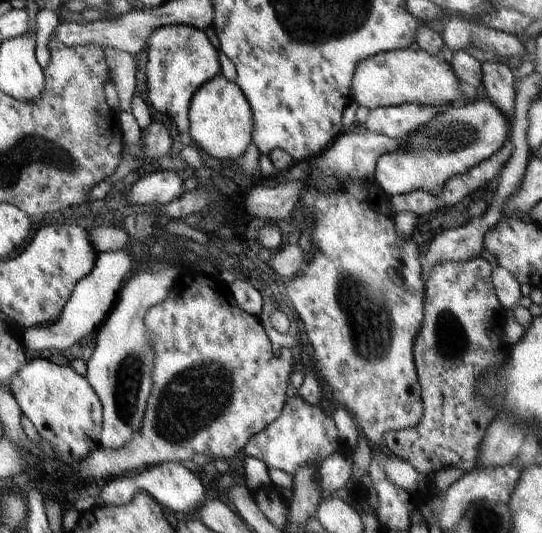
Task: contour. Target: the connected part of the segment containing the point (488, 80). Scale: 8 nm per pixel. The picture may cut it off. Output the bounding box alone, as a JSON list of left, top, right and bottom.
[481,62,516,126]

